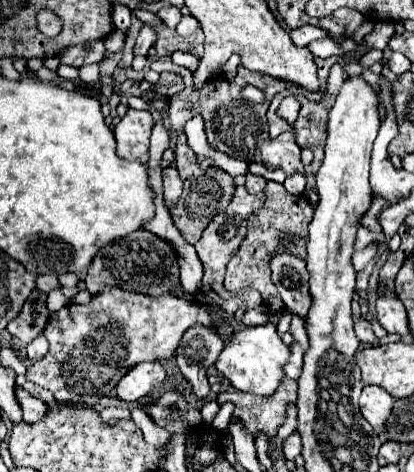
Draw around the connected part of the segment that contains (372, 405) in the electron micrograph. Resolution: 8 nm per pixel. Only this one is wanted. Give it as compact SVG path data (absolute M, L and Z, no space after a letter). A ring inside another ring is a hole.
M368 385L362 389L360 395L360 411L364 415L364 419L376 429L376 431L384 431L384 423L386 417L392 411L392 403L394 399L380 387Z

